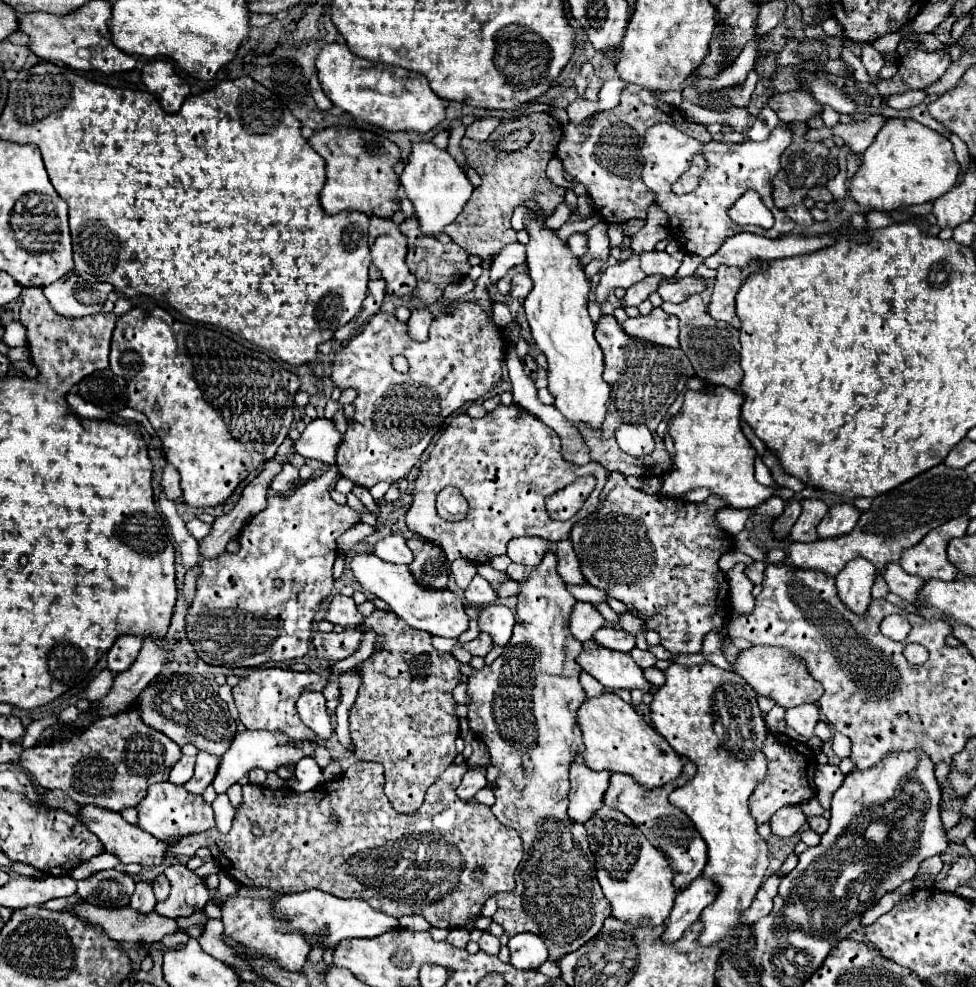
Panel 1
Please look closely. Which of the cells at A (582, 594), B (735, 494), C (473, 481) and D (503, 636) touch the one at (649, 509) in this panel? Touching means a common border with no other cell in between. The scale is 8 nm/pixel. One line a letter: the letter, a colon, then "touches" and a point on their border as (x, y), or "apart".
A: touches (597, 588)
B: touches (671, 497)
C: touches (595, 510)
D: apart

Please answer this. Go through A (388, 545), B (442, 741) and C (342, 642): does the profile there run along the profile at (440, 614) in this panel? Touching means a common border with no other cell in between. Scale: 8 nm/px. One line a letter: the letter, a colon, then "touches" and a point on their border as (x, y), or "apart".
A: touches (388, 561)
B: touches (410, 625)
C: apart

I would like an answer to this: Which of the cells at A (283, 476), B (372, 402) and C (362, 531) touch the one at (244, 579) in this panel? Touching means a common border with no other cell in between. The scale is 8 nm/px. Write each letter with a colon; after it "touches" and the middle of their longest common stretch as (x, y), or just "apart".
A: touches (290, 491)
B: touches (337, 470)
C: touches (345, 530)

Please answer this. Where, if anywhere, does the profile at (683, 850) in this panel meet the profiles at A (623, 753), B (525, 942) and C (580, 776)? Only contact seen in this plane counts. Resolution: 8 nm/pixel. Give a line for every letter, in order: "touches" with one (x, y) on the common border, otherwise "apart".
A: touches (640, 783)
B: apart
C: touches (606, 790)

